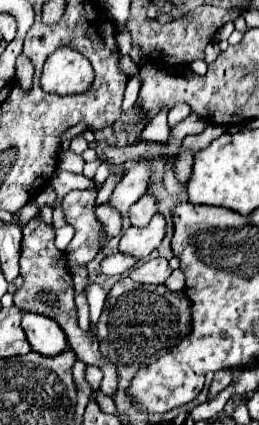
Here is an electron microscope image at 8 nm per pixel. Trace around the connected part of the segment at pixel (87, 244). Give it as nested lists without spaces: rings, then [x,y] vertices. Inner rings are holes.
[[[72,190],[64,196],[64,212],[66,212],[66,222],[76,228],[76,236],[66,248],[66,256],[70,262],[76,264],[88,264],[94,254],[96,254],[96,242],[100,242],[100,222],[96,222],[96,196],[94,190]]]

